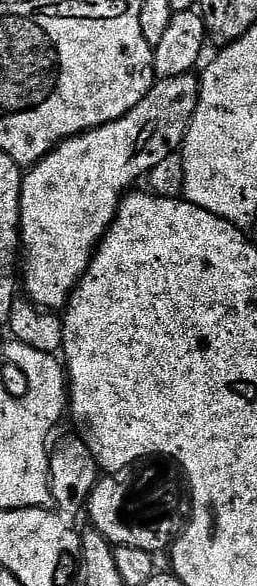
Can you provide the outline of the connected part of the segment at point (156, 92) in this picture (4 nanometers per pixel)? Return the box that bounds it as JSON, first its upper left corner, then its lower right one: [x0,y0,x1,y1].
[21,73,199,309]

